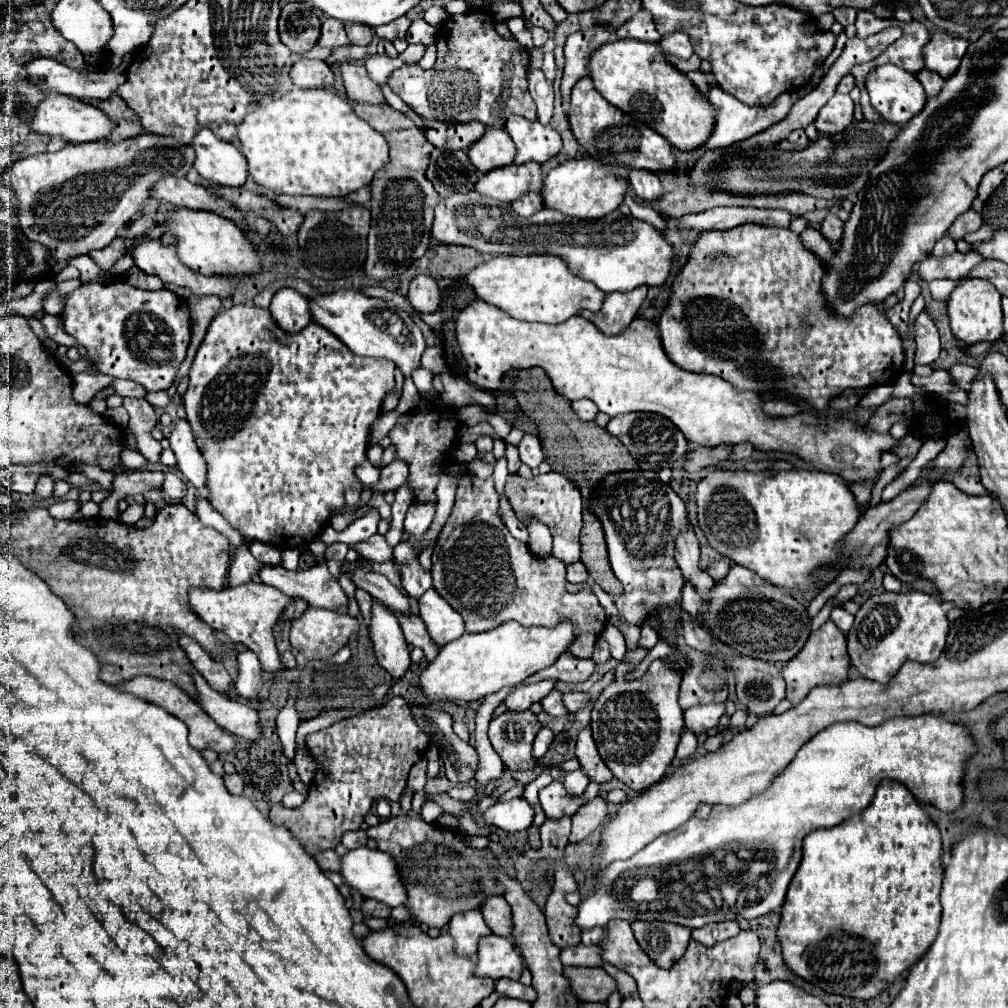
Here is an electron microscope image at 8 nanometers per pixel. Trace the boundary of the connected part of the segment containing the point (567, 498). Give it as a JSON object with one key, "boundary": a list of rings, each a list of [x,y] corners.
{"boundary":[[[556,471],[546,473],[546,475],[536,475],[534,479],[522,479],[522,477],[510,475],[508,483],[506,483],[506,497],[510,499],[510,505],[514,507],[516,515],[528,513],[530,517],[536,517],[550,527],[552,537],[554,537],[554,547],[552,547],[554,557],[558,557],[566,565],[580,561],[578,535],[582,529],[584,505],[582,505],[580,489],[568,477],[564,477]]]}

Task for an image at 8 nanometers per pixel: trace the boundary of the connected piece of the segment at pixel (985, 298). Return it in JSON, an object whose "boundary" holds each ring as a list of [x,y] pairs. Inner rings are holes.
{"boundary":[[[960,279],[956,289],[948,299],[948,319],[952,333],[958,341],[966,345],[974,345],[980,341],[994,343],[1004,335],[1002,329],[1002,307],[1000,307],[1000,293],[992,283],[984,279]]]}

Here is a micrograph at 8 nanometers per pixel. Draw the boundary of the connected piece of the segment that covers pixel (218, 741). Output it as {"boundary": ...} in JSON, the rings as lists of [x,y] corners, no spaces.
{"boundary":[[[136,677],[136,679],[128,681],[128,683],[118,685],[116,689],[126,691],[126,693],[136,693],[140,699],[144,699],[144,701],[148,701],[148,703],[154,703],[154,705],[162,707],[164,711],[168,711],[170,715],[174,715],[174,717],[178,717],[180,721],[184,721],[184,723],[188,725],[188,729],[190,729],[188,741],[190,741],[190,745],[192,745],[194,749],[198,749],[198,751],[202,751],[202,749],[212,749],[212,751],[216,751],[216,753],[230,753],[230,751],[234,751],[234,739],[232,739],[232,735],[226,733],[224,729],[220,729],[220,727],[202,711],[202,707],[200,707],[196,701],[194,701],[188,693],[184,693],[180,687],[176,687],[174,683],[170,683],[170,681],[160,681],[160,679],[152,679],[152,677]]]}

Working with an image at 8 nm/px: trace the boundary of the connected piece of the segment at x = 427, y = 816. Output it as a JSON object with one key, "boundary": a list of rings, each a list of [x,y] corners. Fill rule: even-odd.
{"boundary":[[[426,801],[424,805],[422,805],[422,819],[426,821],[426,823],[434,823],[440,815],[444,815],[446,811],[438,805],[438,803],[434,803],[434,801]]]}

